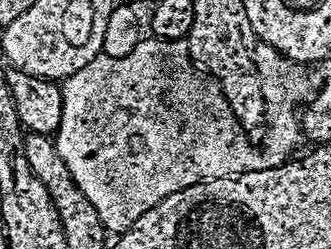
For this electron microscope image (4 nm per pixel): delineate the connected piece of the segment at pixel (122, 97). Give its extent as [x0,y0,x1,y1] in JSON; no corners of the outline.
[52,30,255,229]

